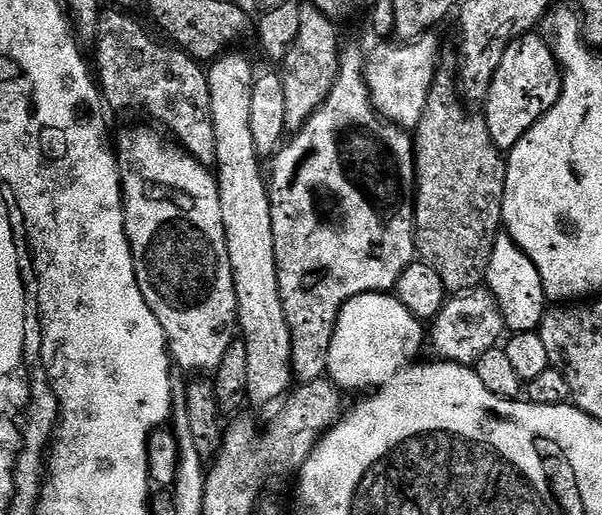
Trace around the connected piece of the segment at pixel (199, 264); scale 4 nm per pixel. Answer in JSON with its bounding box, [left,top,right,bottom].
[116,127,238,373]

